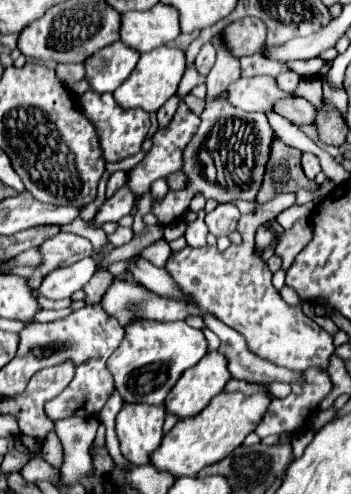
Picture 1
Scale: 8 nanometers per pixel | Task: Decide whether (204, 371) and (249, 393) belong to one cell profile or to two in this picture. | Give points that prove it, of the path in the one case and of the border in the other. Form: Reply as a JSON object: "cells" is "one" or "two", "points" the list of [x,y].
{"cells":"two","points":[[179,419],[192,418],[192,416],[200,414],[218,394],[222,393],[222,390],[231,378]]}

